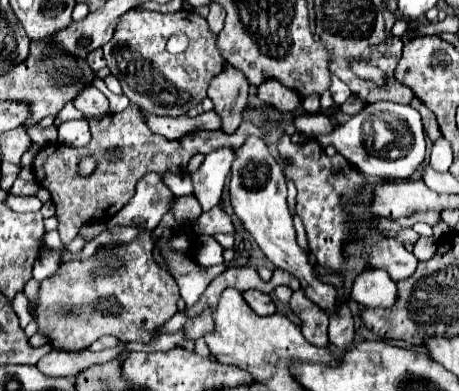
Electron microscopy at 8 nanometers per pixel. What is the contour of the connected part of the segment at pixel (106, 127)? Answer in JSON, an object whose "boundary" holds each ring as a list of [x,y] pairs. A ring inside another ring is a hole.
{"boundary":[[[128,106],[120,114],[110,114],[106,118],[90,122],[92,128],[92,140],[84,148],[42,148],[32,162],[34,176],[38,178],[40,186],[44,186],[52,202],[56,206],[56,218],[58,218],[58,234],[64,244],[70,244],[74,236],[80,232],[80,228],[88,222],[108,222],[136,192],[136,182],[148,174],[186,174],[188,160],[194,154],[208,154],[212,150],[218,150],[218,146],[242,146],[248,136],[260,136],[266,138],[268,132],[264,130],[262,122],[252,122],[250,118],[240,124],[240,128],[234,134],[224,134],[222,130],[214,132],[204,132],[198,130],[198,134],[188,134],[186,138],[180,140],[166,140],[158,134],[150,134],[146,130],[146,122],[138,118],[138,108]],[[114,150],[118,152],[118,158],[110,162],[98,162],[98,168],[92,176],[82,178],[76,174],[76,164],[82,156],[94,154],[98,160],[102,160],[104,152]]]}

